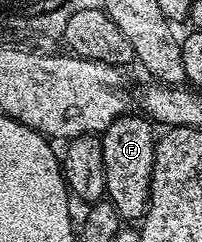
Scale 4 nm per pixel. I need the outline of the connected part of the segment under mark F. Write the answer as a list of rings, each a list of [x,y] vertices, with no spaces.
[[[129,112],[122,118],[116,118],[114,124],[110,124],[110,128],[106,128],[100,138],[102,160],[106,168],[106,198],[114,204],[114,208],[118,208],[120,217],[124,220],[143,219],[148,210],[158,141],[157,131],[152,131],[153,123],[147,117],[135,113]]]

